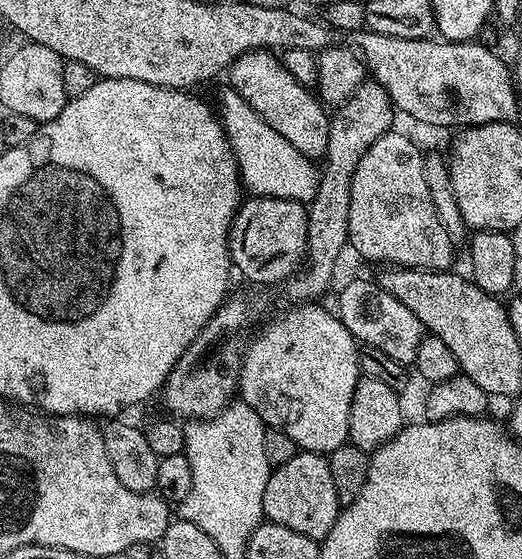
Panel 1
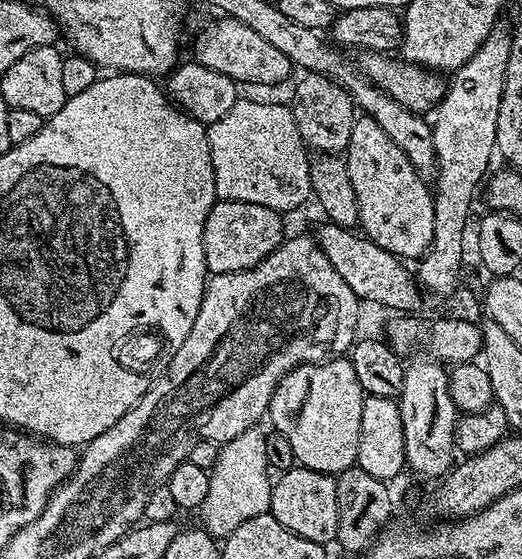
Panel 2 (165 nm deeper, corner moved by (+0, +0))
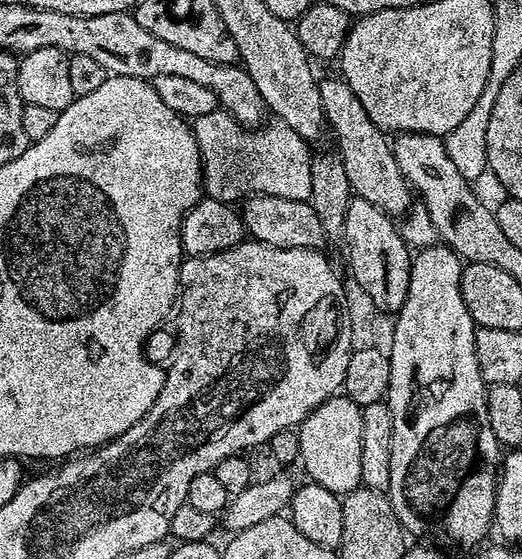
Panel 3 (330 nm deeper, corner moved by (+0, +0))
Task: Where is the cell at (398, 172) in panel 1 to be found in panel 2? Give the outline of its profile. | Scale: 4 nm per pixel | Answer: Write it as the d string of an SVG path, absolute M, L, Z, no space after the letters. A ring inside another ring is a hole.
M361 115L350 130L350 142L346 149L346 159L350 170L350 182L354 182L354 194L358 198L358 228L382 250L400 257L405 262L419 261L428 253L430 242L434 238L434 210L436 202L431 187L410 164L410 158L398 148L397 143L378 126L372 116Z

